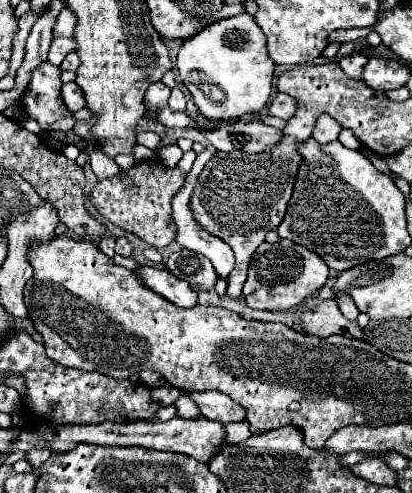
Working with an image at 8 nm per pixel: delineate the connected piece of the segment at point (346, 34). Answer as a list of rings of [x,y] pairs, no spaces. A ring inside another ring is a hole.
[[[373,27],[369,29],[339,29],[339,31],[333,31],[329,35],[329,41],[333,43],[347,43],[347,41],[357,41],[357,39],[363,39],[367,33],[371,33]]]

